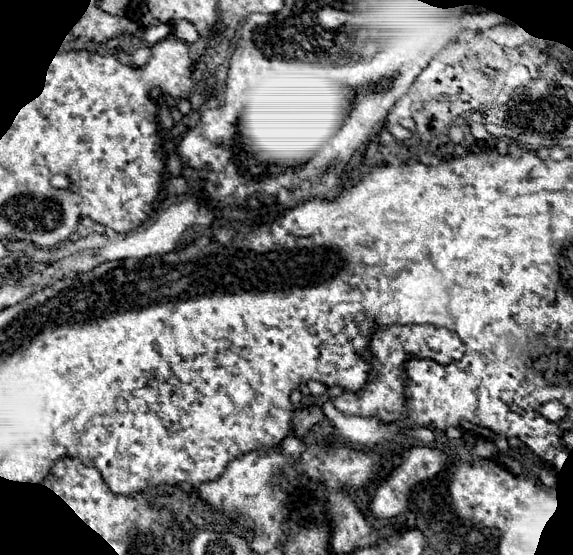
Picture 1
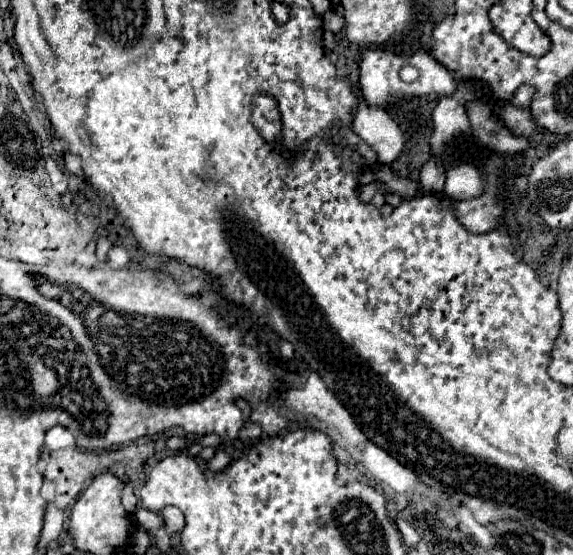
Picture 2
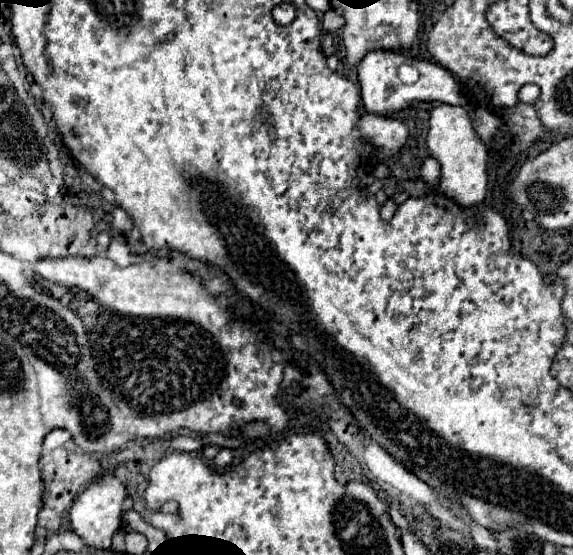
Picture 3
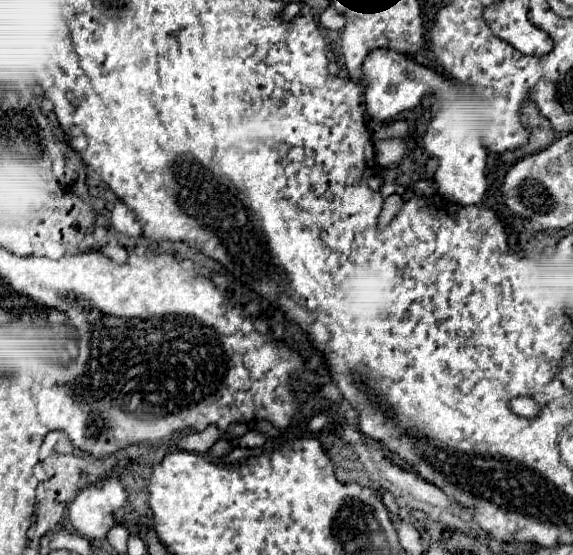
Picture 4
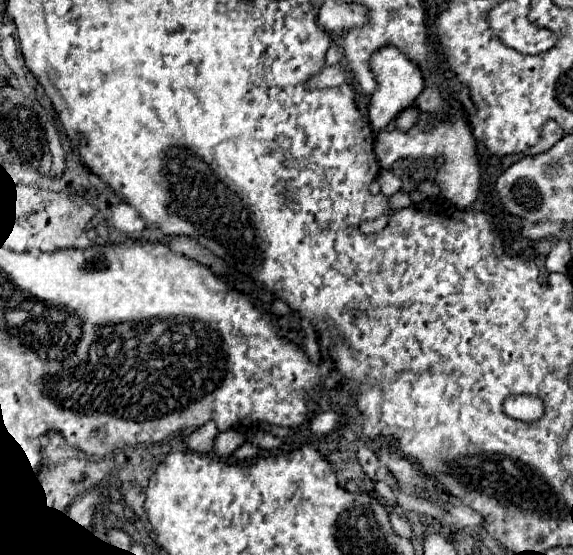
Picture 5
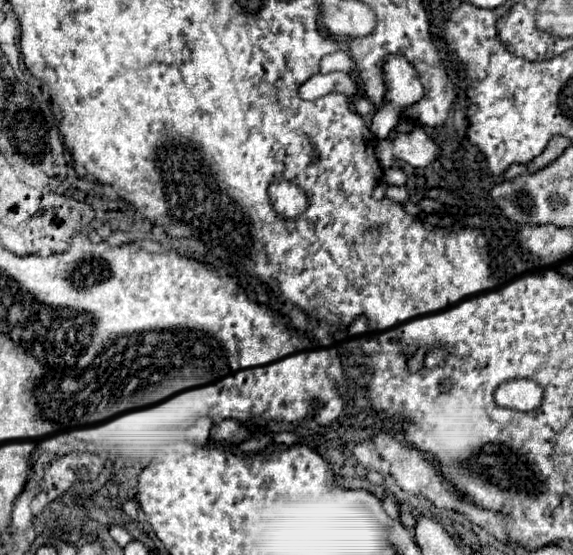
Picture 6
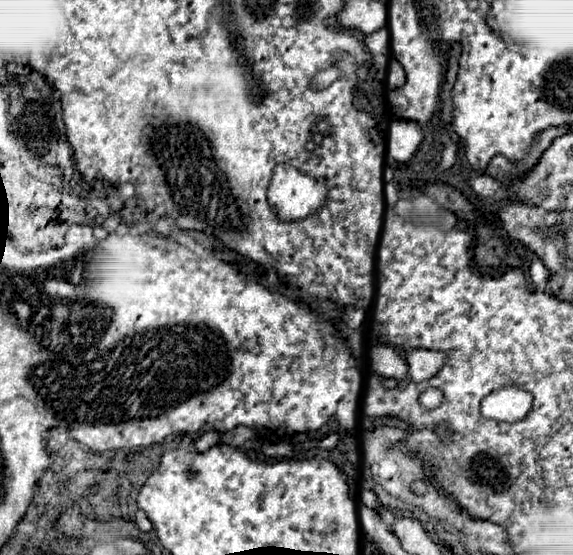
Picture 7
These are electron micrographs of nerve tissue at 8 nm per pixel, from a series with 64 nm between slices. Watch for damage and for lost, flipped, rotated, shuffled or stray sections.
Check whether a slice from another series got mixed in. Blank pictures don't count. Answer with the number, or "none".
none

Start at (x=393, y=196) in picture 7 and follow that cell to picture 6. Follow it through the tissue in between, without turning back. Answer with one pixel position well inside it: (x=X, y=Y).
(x=397, y=194)

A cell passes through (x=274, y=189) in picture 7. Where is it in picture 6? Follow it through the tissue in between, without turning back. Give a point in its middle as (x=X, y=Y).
(x=288, y=200)

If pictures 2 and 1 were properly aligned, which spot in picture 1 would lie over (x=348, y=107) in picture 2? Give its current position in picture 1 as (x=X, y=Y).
(x=400, y=419)

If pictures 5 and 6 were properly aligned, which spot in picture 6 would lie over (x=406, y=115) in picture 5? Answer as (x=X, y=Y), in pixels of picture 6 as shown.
(x=408, y=122)

